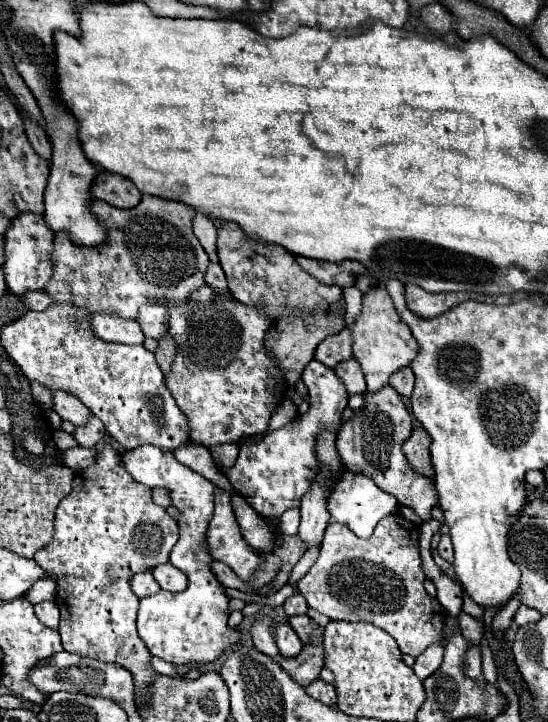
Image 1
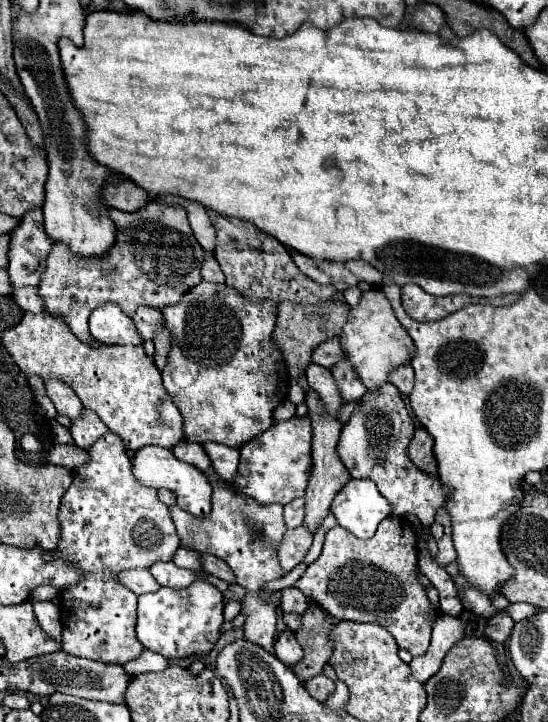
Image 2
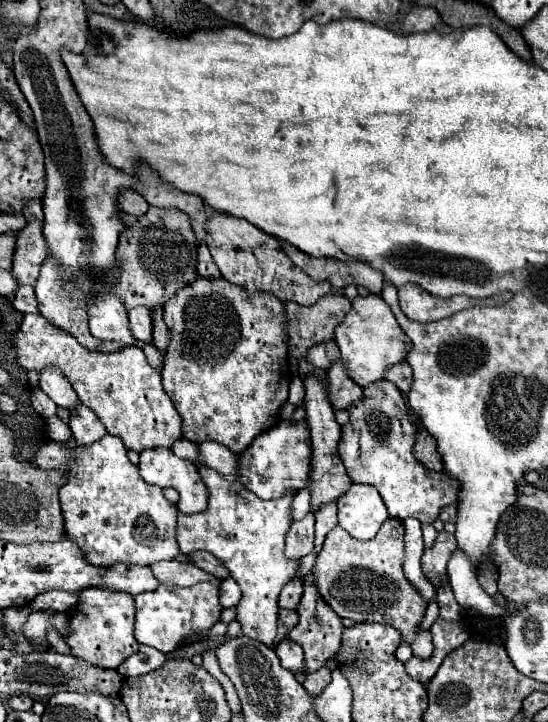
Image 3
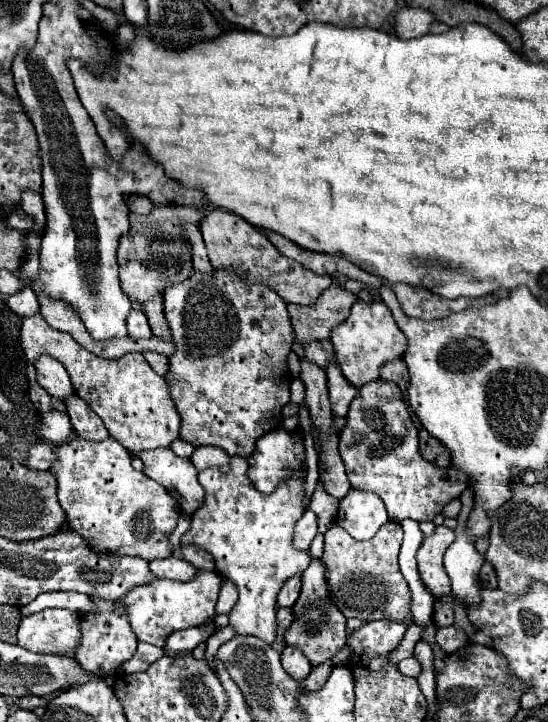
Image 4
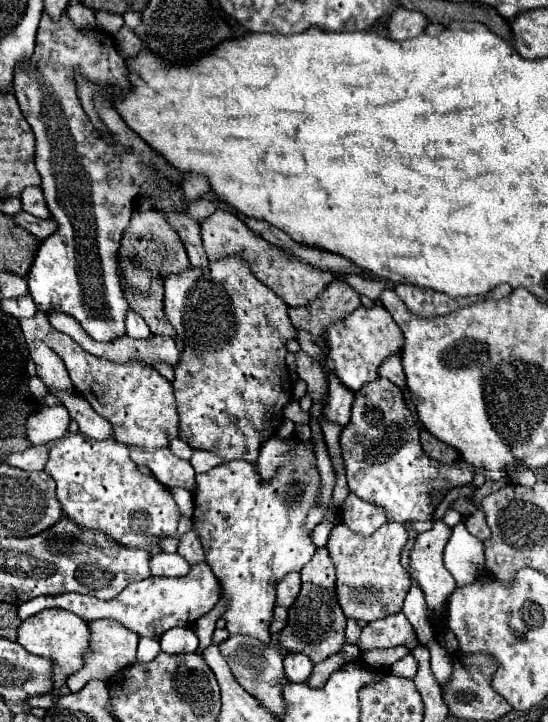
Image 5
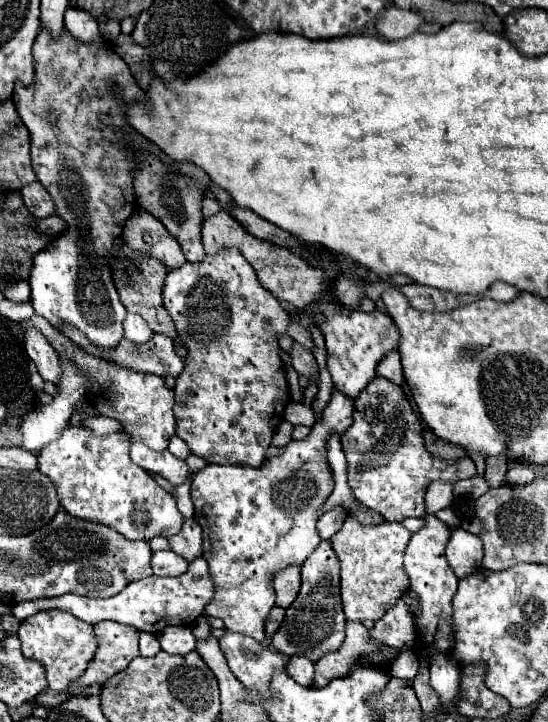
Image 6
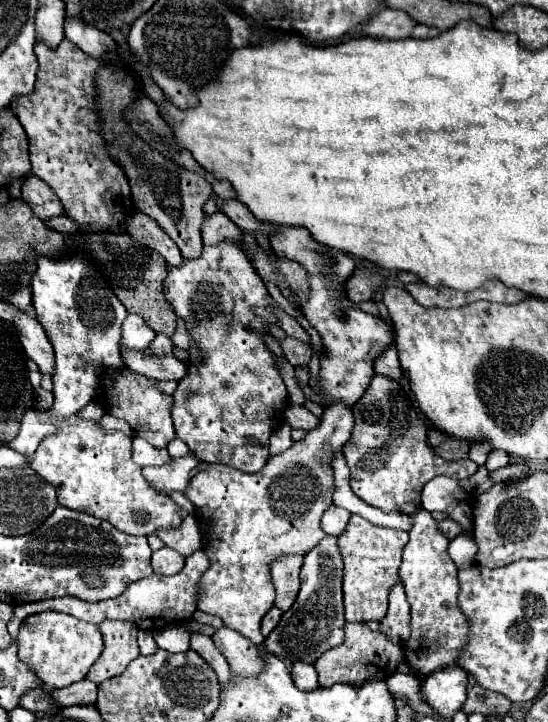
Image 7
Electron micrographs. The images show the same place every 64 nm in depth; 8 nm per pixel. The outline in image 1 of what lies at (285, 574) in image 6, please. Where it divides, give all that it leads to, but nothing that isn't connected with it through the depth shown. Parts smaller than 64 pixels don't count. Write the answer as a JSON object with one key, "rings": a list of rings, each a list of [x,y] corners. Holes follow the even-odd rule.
{"rings":[[[294,594],[294,596],[290,596],[290,598],[284,602],[284,612],[286,612],[288,616],[306,614],[306,610],[308,610],[308,604],[306,604],[306,600],[304,600],[302,594]]]}

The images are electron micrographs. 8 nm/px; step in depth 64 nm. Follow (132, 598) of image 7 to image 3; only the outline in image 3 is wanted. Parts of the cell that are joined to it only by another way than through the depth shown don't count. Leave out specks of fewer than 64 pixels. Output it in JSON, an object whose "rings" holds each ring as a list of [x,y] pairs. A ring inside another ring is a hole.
{"rings":[[[200,582],[190,588],[158,586],[154,592],[136,594],[134,602],[136,602],[136,622],[134,622],[136,640],[140,644],[158,648],[164,654],[176,650],[186,636],[200,634],[210,626],[214,626],[222,612],[218,604],[218,586],[212,582]],[[44,592],[44,594],[40,594],[40,596],[36,596],[36,600],[30,604],[30,608],[32,610],[46,610],[46,608],[50,608],[50,610],[68,610],[68,608],[72,608],[72,606],[76,606],[78,604],[78,596],[72,592]]]}

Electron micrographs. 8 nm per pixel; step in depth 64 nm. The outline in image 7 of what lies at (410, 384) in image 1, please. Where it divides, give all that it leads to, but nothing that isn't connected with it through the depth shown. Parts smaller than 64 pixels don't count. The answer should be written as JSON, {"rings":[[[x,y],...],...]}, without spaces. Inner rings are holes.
{"rings":[[[388,346],[374,360],[374,370],[376,370],[376,374],[382,374],[382,376],[388,376],[388,378],[394,378],[394,380],[398,380],[402,376],[402,368],[400,368],[400,362],[398,362],[396,346]]]}

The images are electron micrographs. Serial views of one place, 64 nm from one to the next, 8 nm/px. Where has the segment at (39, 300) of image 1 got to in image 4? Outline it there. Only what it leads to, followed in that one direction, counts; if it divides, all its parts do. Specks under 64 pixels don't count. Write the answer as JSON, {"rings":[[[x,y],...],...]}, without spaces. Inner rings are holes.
{"rings":[[[26,286],[24,290],[20,290],[18,294],[12,294],[6,298],[6,304],[12,312],[16,312],[18,316],[32,316],[38,312],[40,304],[36,300],[36,294],[32,292],[30,286]]]}

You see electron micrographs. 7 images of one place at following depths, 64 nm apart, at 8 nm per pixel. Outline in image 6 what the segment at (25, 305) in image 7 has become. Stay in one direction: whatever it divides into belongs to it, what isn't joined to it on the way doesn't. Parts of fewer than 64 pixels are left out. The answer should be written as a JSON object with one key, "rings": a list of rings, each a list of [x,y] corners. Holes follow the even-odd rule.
{"rings":[[[16,282],[4,290],[4,296],[16,304],[30,302],[30,284],[28,282]]]}

